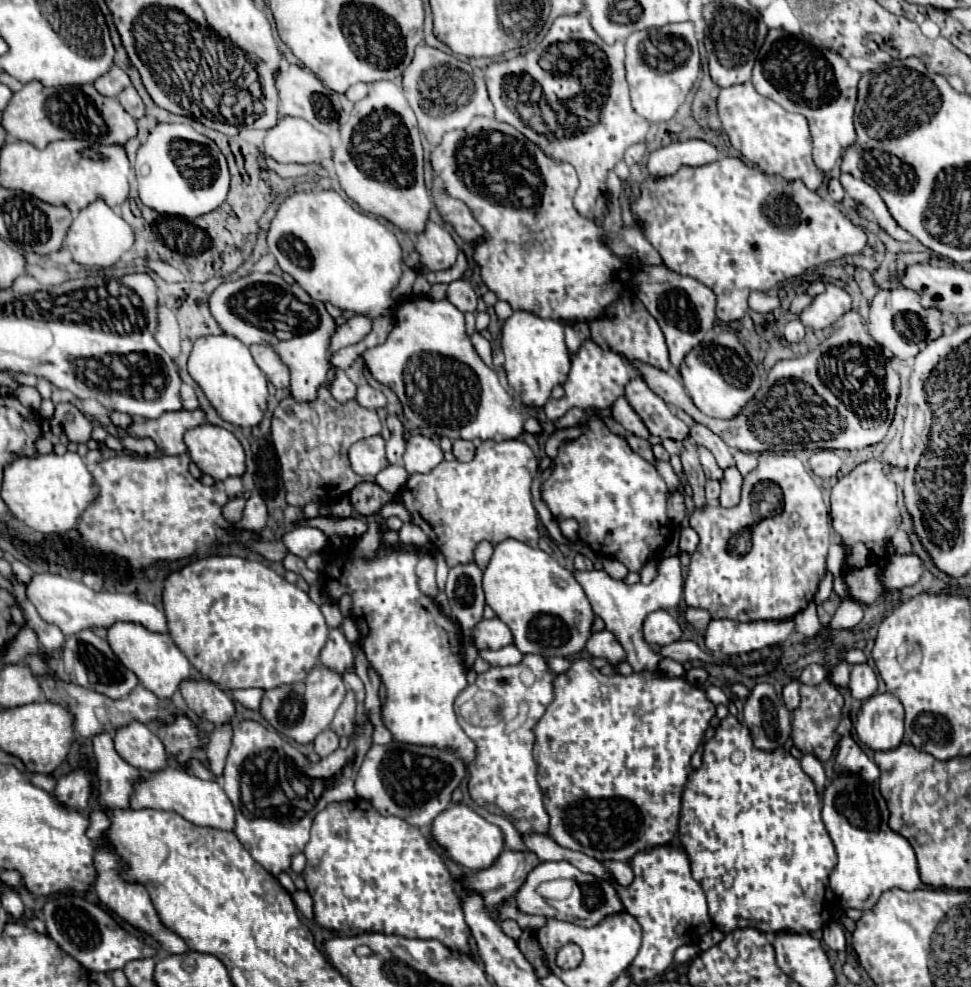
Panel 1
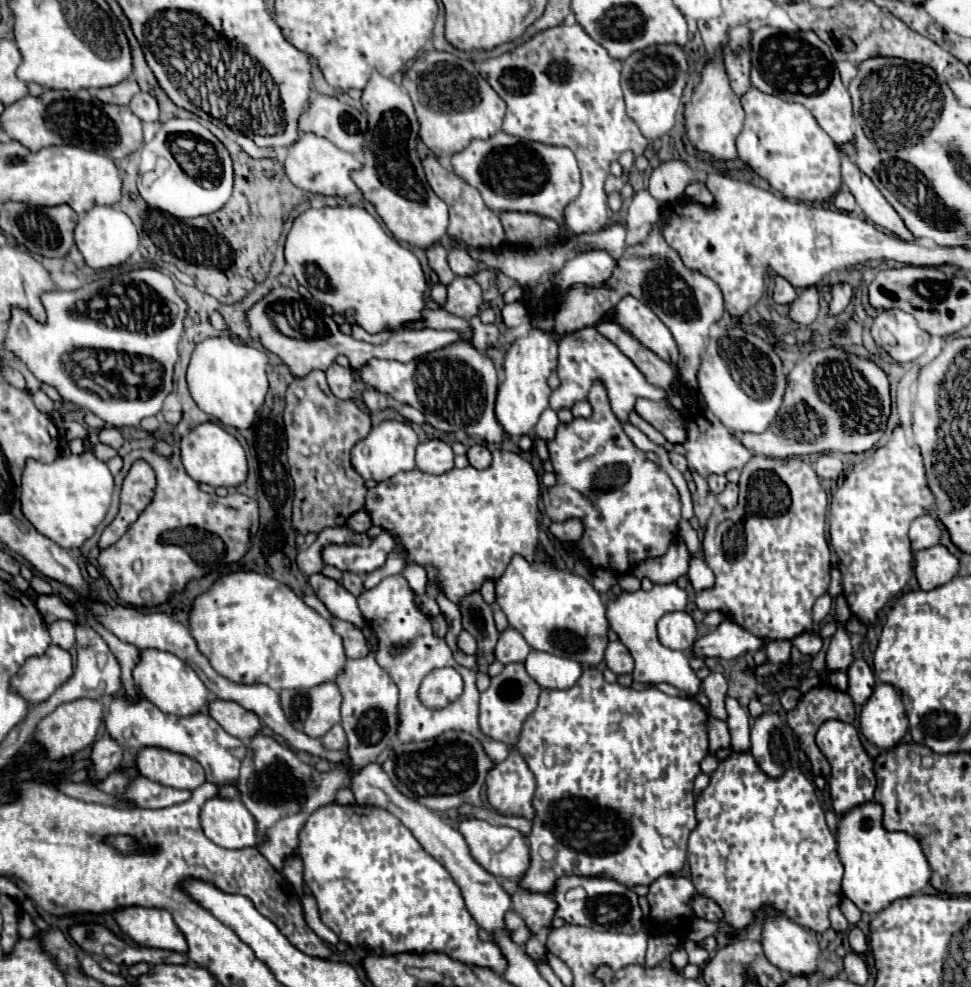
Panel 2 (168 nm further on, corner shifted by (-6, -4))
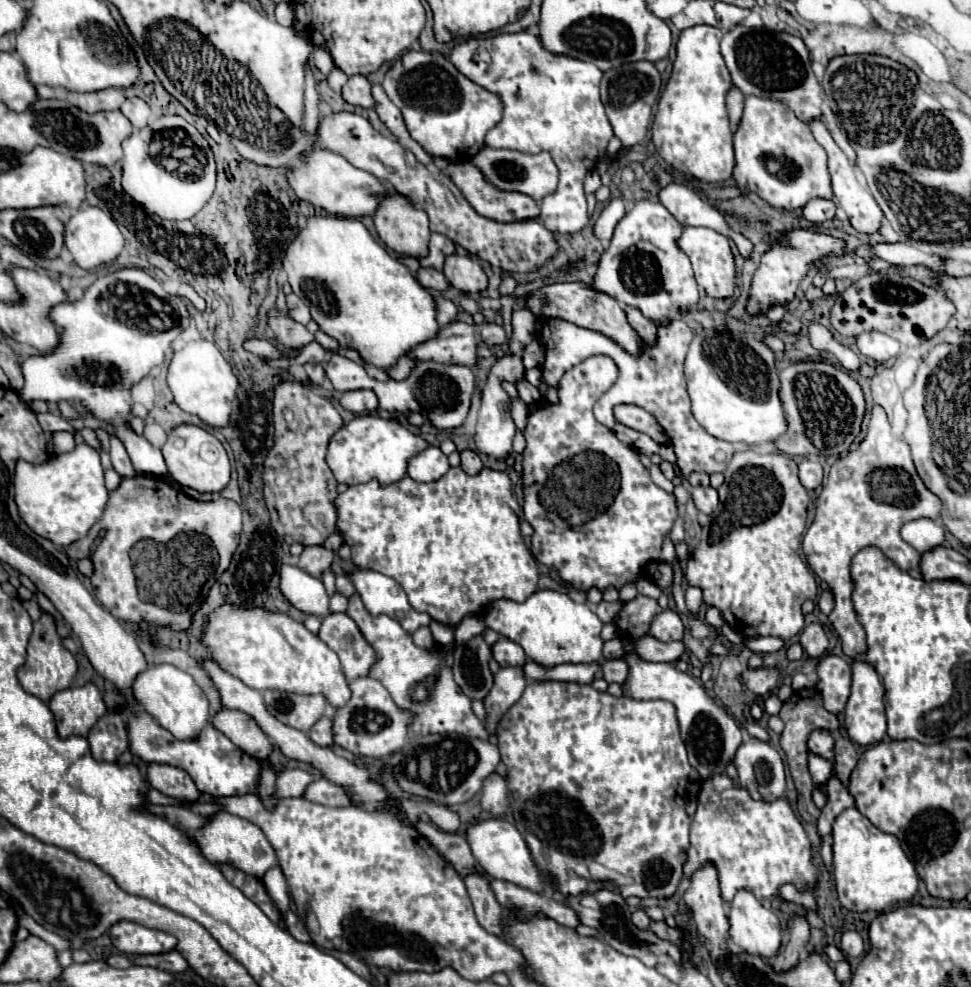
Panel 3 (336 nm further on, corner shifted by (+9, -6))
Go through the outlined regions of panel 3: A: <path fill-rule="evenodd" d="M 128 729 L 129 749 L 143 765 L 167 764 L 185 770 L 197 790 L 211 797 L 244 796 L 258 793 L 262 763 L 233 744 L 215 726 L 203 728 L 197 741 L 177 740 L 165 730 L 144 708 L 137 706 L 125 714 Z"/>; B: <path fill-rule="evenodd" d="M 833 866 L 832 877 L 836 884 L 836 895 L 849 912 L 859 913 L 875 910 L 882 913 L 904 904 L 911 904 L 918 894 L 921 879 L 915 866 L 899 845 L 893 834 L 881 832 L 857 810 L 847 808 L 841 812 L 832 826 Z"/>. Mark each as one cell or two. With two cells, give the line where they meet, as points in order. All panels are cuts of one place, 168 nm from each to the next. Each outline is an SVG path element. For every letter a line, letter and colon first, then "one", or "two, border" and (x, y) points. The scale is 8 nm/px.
A: one
B: one

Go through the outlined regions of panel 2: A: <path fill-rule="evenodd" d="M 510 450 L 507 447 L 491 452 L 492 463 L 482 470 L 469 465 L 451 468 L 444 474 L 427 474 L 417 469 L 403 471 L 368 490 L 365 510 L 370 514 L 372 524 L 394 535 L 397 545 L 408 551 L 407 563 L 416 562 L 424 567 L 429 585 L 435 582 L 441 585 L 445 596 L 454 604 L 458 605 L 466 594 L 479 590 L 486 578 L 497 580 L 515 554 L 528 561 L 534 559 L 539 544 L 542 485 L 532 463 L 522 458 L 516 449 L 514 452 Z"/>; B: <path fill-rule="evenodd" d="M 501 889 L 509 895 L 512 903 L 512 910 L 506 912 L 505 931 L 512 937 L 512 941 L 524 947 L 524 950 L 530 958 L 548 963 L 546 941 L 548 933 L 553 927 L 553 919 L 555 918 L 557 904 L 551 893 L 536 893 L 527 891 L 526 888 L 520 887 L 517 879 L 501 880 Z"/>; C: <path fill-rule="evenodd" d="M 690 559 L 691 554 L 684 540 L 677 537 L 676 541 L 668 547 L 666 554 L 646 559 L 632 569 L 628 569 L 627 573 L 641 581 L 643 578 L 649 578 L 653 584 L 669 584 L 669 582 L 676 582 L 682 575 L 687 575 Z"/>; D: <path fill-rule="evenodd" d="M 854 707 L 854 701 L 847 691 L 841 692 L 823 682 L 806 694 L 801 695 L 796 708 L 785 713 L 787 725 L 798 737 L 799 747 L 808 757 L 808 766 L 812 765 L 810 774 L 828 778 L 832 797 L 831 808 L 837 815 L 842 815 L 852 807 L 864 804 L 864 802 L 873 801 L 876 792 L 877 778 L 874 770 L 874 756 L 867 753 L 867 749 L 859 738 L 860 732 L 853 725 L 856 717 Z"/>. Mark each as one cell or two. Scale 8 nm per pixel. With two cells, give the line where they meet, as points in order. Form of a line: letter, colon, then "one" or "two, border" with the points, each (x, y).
A: one
B: two, border (513, 908), (530, 931), (530, 935), (523, 944), (524, 946)
C: one
D: two, border (852, 723), (828, 719), (815, 733), (815, 743), (829, 763), (830, 774), (828, 777)

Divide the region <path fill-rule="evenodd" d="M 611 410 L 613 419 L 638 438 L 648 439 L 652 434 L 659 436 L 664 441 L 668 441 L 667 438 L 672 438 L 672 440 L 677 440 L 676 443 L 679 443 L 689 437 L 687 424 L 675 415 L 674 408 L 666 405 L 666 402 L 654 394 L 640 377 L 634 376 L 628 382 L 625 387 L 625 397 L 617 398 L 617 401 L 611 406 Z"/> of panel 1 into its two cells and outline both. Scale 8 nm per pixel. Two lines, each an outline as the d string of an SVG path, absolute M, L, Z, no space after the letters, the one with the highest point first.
M634 376L628 382L625 398L652 435L659 436L664 441L672 438L677 440L676 443L689 437L687 424L675 415L674 408L666 405L666 402L654 394L640 377Z
M625 397L617 398L614 405L611 406L613 419L620 423L623 428L638 436L638 438L648 439L651 436L651 432L642 422L642 418L636 414L630 406L628 400Z

